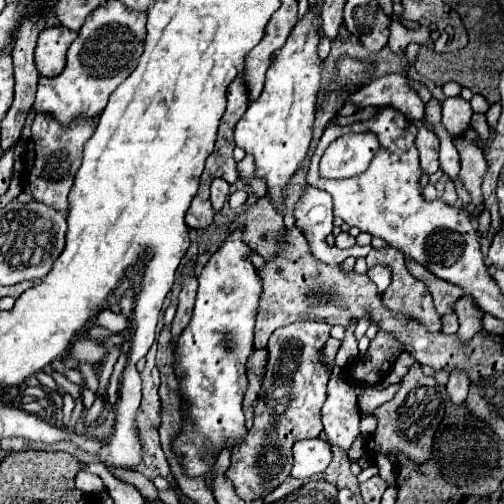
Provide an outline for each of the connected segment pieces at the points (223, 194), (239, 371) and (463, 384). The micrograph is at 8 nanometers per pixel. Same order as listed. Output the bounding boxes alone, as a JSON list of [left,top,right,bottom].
[[211,179,229,213],[173,229,261,477],[447,369,469,403]]

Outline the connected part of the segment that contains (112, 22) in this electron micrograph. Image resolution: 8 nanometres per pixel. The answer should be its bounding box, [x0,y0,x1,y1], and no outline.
[33,1,147,123]

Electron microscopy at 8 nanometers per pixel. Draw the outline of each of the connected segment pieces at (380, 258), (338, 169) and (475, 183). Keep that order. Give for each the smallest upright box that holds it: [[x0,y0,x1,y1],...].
[[367,247,441,331],[319,133,379,179],[453,137,487,213]]

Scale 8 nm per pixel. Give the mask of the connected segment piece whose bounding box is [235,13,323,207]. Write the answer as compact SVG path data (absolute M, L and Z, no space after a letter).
M305 13L305 17L293 27L287 43L277 51L275 61L267 69L263 93L249 105L235 127L235 145L255 157L255 175L265 177L267 189L277 207L283 207L281 189L301 167L301 161L305 159L311 143L311 127L317 109L317 89L323 69L323 61L317 57L319 23L321 21L315 15Z

